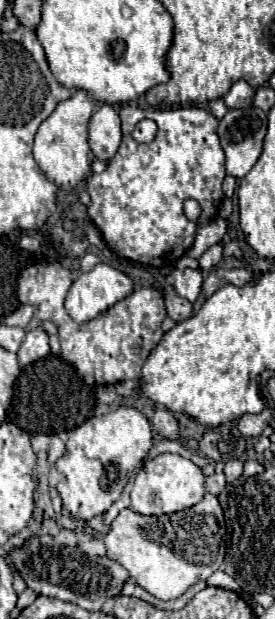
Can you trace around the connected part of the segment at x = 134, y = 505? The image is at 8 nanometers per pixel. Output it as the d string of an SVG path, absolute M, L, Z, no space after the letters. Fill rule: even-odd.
M160 454L146 462L144 468L136 474L130 490L130 508L144 516L172 514L198 504L204 494L204 474L200 466L188 458L182 458L180 454Z

